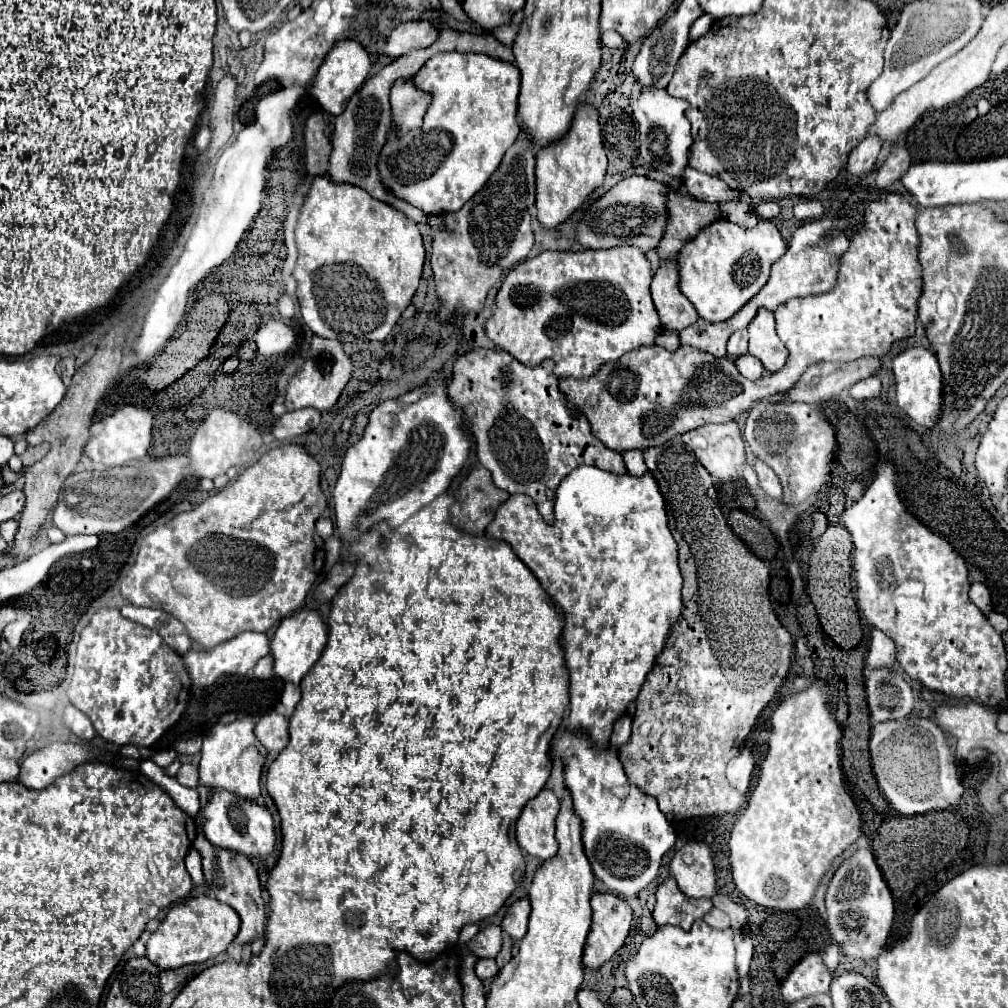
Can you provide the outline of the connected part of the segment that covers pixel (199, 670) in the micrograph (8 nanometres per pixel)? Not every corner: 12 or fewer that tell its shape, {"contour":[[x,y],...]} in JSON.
{"contour":[[242,632],[182,658],[194,686],[244,676],[270,652],[266,634]]}

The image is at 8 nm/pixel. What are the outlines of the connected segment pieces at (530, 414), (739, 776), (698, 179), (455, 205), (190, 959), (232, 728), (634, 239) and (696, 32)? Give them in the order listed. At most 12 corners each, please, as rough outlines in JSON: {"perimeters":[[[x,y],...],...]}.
{"perimeters":[[[476,348],[454,362],[480,464],[554,522],[578,464],[626,472],[570,412],[554,362]],[[748,748],[728,762],[730,786],[746,794],[754,770]],[[686,166],[682,178],[696,200],[722,204],[738,198],[724,180]],[[440,52],[424,124],[388,134],[382,184],[456,212],[518,138],[520,70]],[[202,894],[150,934],[162,970],[200,964],[240,930],[236,910]],[[242,716],[204,738],[200,784],[260,798],[264,746]],[[630,176],[594,202],[586,248],[656,250],[668,224],[666,182]],[[702,14],[690,26],[690,40],[698,40],[712,24],[710,14]]]}

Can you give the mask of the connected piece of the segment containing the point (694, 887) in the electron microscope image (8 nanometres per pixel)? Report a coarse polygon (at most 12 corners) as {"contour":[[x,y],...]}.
{"contour":[[702,842],[682,846],[670,862],[690,898],[716,894],[712,854]]}

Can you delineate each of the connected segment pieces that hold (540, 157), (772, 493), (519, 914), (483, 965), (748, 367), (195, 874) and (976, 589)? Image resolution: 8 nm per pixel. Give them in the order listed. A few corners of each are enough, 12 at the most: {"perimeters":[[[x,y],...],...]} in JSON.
{"perimeters":[[[598,112],[536,154],[538,222],[554,230],[602,186]],[[756,460],[762,490],[782,502],[782,484],[776,472],[762,460]],[[516,900],[502,918],[502,930],[522,940],[528,930],[530,902]],[[480,958],[476,962],[476,976],[480,980],[494,978],[498,966],[494,960]],[[744,354],[736,368],[744,378],[756,380],[764,374],[762,362]],[[196,848],[186,856],[186,870],[194,884],[204,884],[202,856]],[[980,582],[971,584],[969,598],[983,614],[992,609],[991,594]]]}

